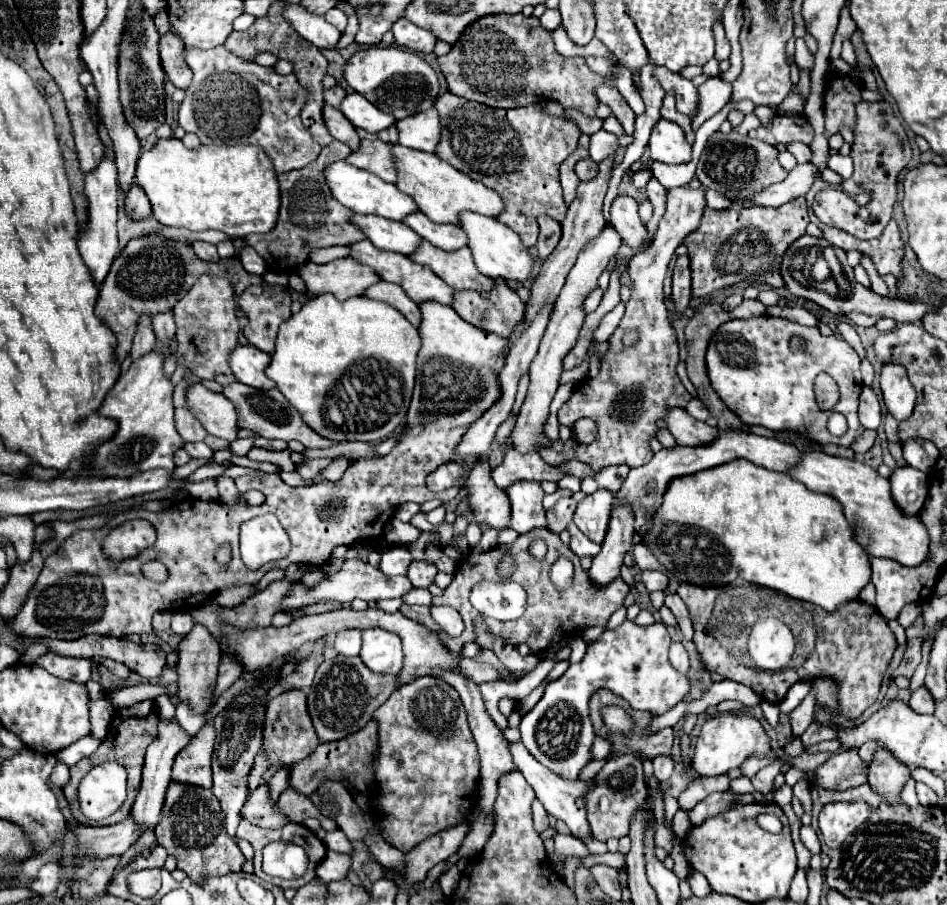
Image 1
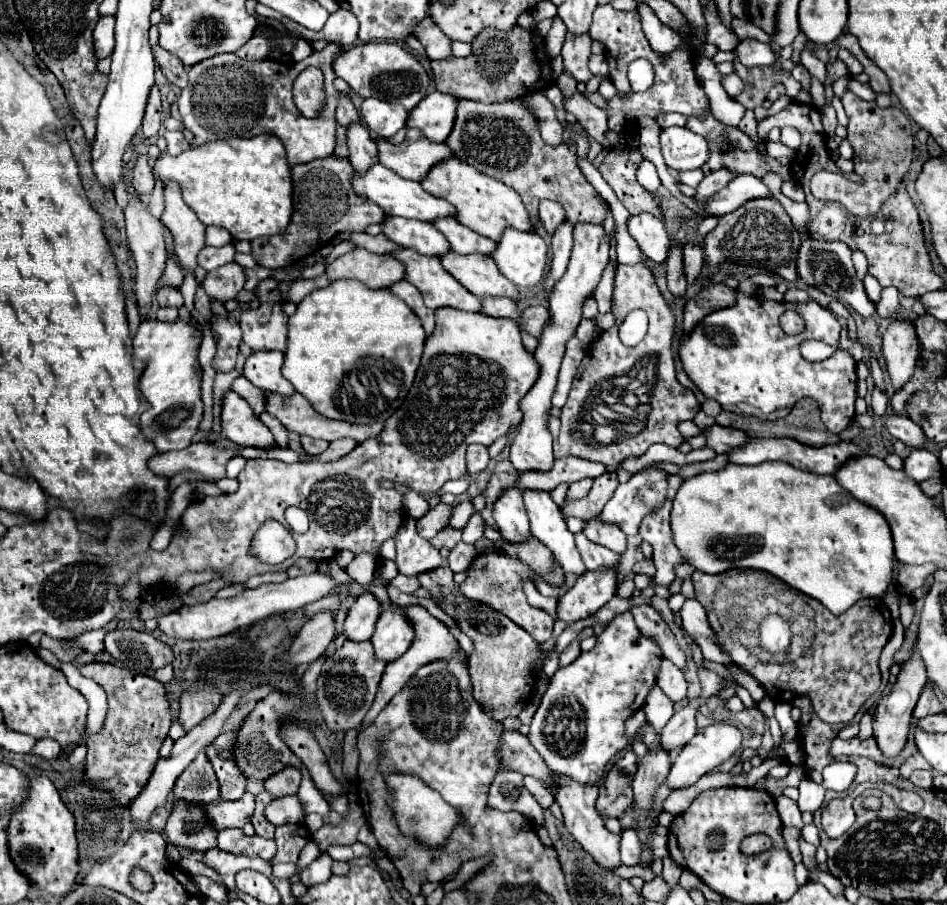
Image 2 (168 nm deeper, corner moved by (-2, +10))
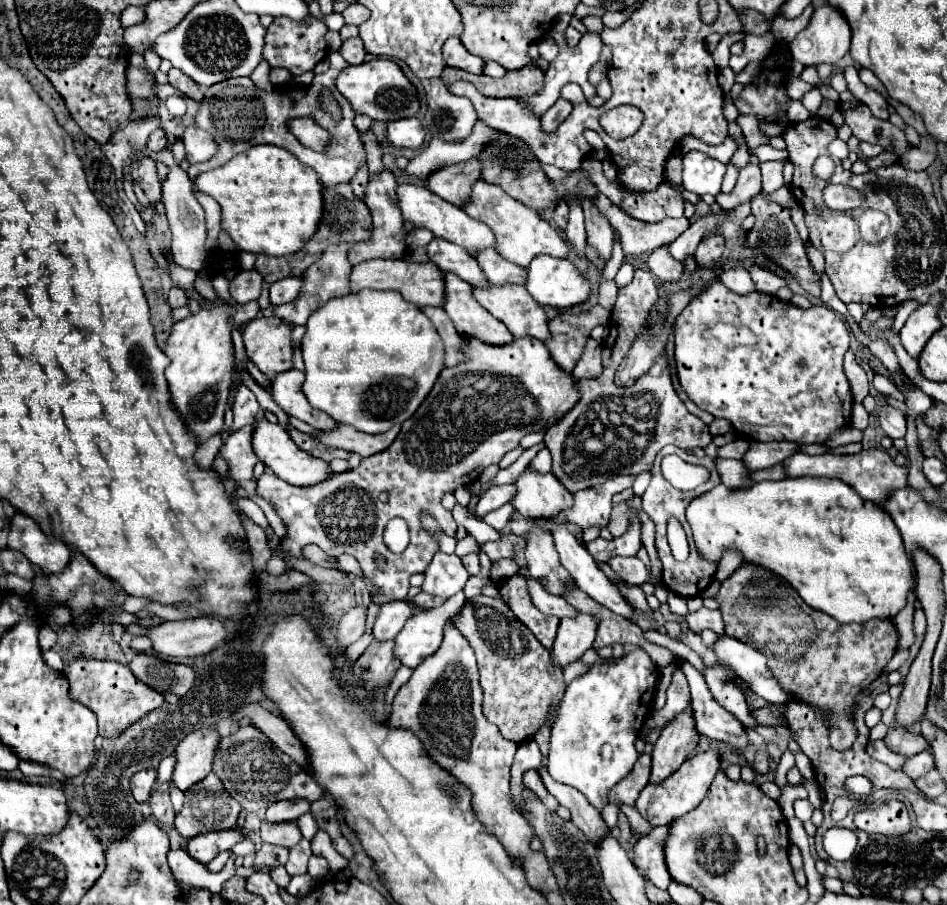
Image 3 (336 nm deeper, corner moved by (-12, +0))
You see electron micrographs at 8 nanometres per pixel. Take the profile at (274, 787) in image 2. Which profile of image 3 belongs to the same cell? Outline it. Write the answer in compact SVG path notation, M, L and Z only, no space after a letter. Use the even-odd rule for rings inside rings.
M302 798L294 800L284 800L284 802L274 802L266 810L266 822L284 822L284 820L296 820L304 812L310 810L310 802Z

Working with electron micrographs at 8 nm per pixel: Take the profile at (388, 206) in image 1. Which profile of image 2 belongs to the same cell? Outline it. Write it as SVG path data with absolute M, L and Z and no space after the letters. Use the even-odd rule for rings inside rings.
M382 164L372 166L364 176L354 174L352 184L354 184L354 190L356 190L362 198L368 198L370 202L378 204L388 216L414 218L414 220L422 220L422 222L434 222L434 220L438 220L438 218L454 218L454 216L456 216L456 208L454 208L450 202L428 194L428 192L420 186L420 182L406 180L406 178L398 176L396 172L388 170L388 168L382 166Z

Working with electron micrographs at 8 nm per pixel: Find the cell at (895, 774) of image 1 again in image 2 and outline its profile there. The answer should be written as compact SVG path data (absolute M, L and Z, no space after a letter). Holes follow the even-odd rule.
M914 642L910 658L906 662L902 662L902 666L900 666L900 674L892 686L892 692L882 696L876 704L876 710L874 710L874 722L872 722L874 724L874 738L886 756L898 756L900 750L904 748L906 738L908 738L908 730L912 724L912 710L914 710L924 686L926 686L926 670L924 670L924 662L918 654L918 646Z

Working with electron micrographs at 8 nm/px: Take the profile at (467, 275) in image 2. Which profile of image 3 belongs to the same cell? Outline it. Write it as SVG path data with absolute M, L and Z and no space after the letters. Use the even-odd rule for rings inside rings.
M472 286L472 294L494 318L504 322L514 336L534 336L538 340L550 336L544 308L532 300L524 286Z

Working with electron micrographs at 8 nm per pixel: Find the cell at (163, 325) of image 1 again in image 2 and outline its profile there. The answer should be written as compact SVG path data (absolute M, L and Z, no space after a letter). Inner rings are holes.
M160 288L156 292L156 300L160 306L174 306L174 308L180 308L184 304L182 300L182 294L178 288Z

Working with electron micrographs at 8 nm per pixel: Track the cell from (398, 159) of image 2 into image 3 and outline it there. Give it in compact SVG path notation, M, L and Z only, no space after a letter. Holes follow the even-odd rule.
M474 158L470 162L458 162L456 166L444 166L444 170L436 170L432 178L428 178L426 188L444 198L446 202L452 202L456 206L462 206L468 202L470 186L480 178L480 162ZM472 166L472 174L470 174Z

